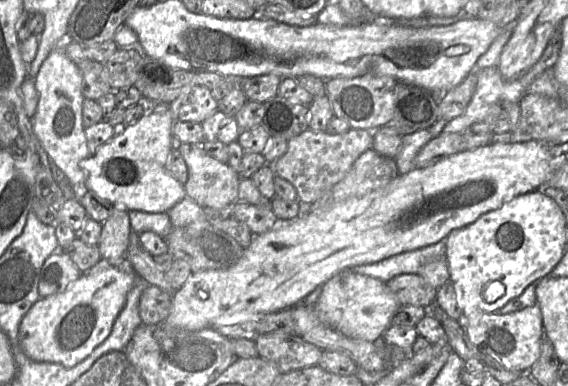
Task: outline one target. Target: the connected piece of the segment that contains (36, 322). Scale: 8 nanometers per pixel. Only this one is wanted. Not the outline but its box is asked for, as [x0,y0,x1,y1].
[19,259,137,368]

